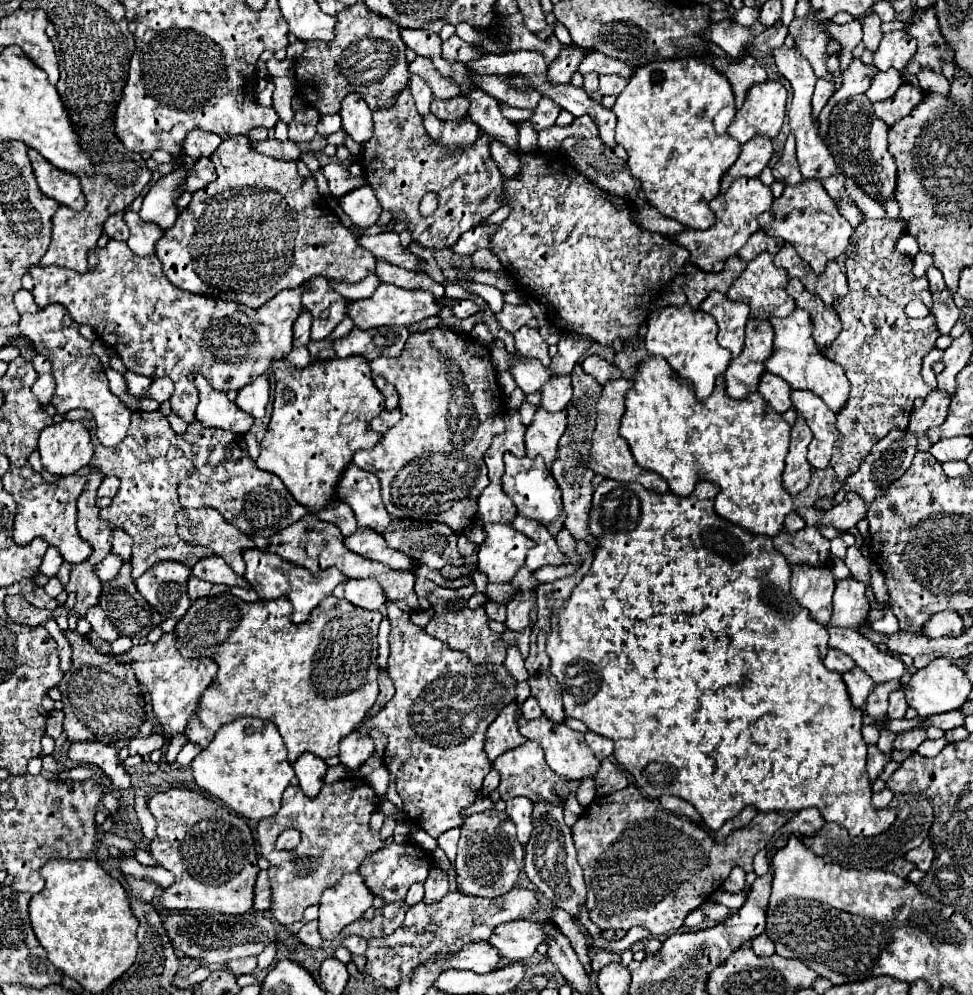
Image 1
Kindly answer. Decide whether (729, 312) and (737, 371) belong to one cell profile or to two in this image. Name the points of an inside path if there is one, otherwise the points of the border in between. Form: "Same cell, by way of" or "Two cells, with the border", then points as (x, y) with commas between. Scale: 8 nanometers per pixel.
Two cells, with the border (733, 358), (738, 358), (740, 356), (740, 353), (742, 352), (745, 343), (745, 326), (750, 317)

